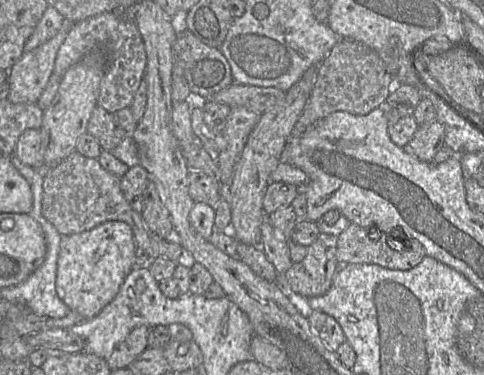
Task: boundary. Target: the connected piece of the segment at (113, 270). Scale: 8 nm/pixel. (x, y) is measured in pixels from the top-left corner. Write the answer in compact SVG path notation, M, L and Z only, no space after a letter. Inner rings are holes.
M107 221L91 230L62 236L57 260L57 295L84 321L90 320L116 297L137 263L133 231L125 222Z

